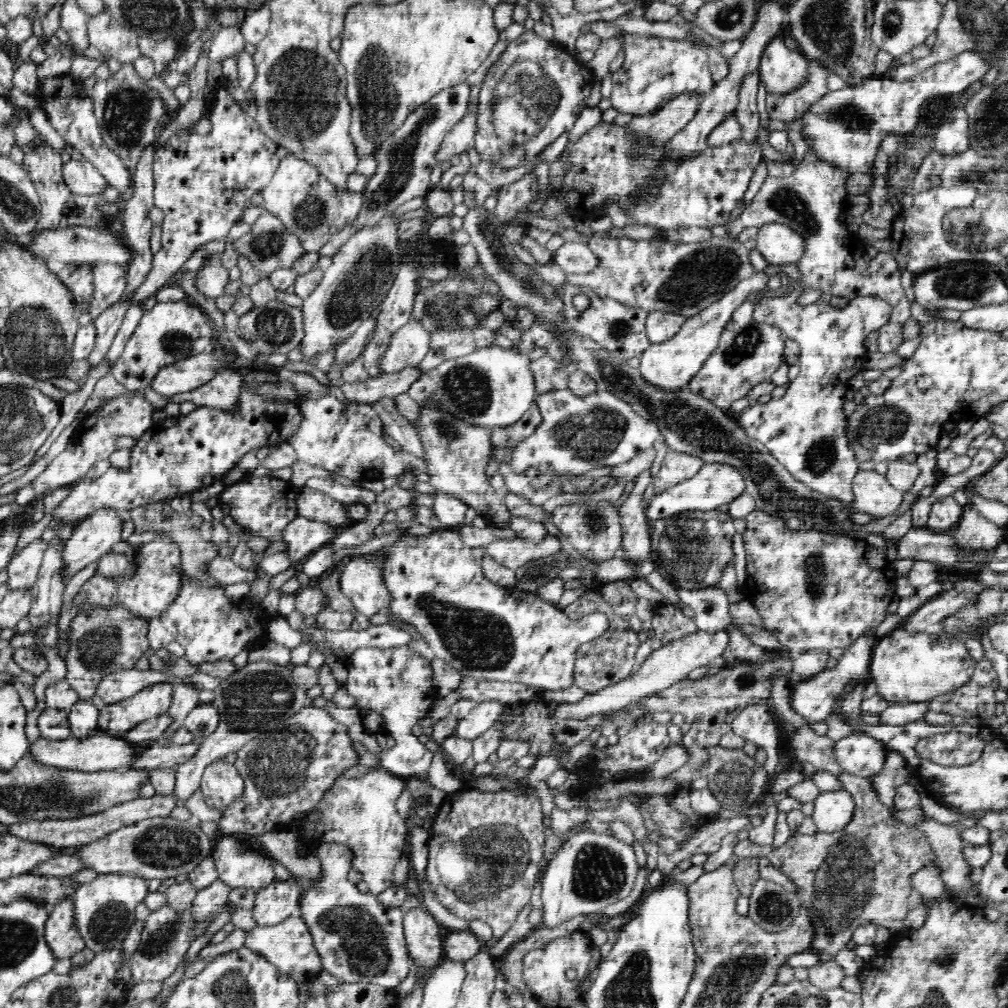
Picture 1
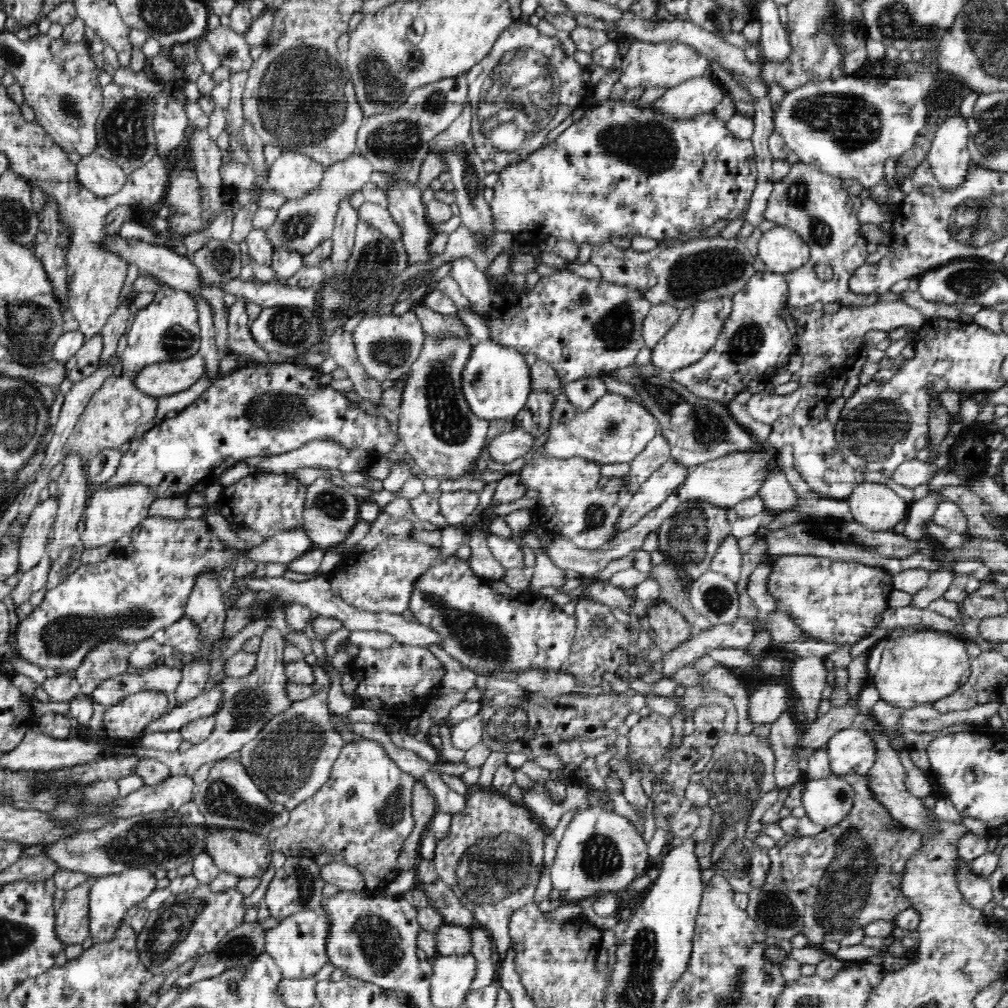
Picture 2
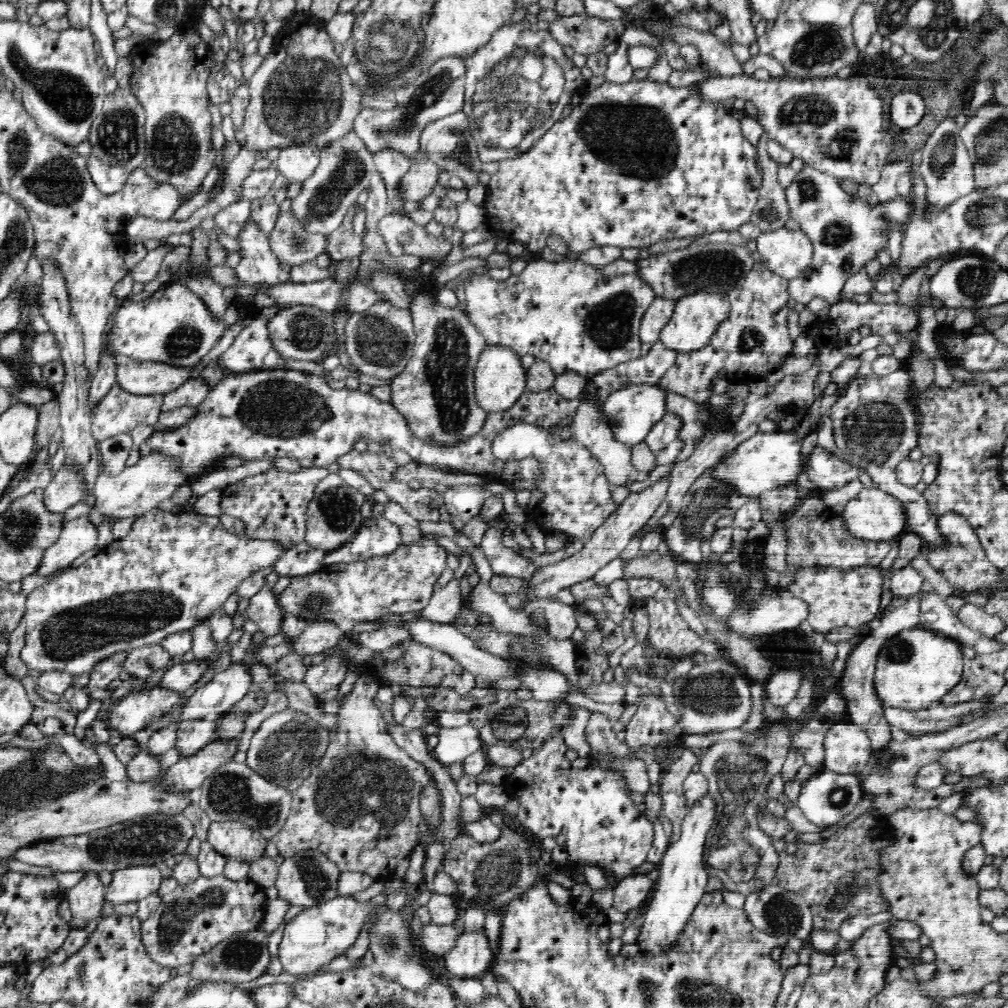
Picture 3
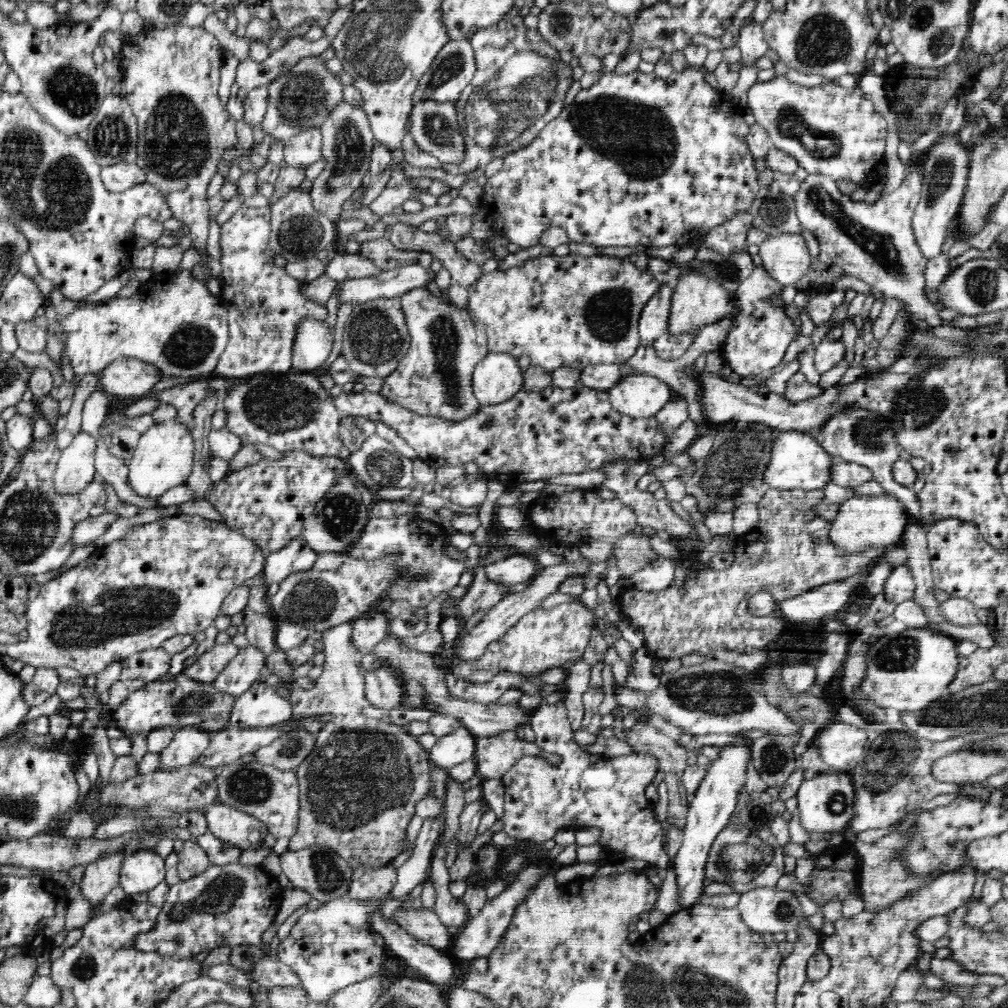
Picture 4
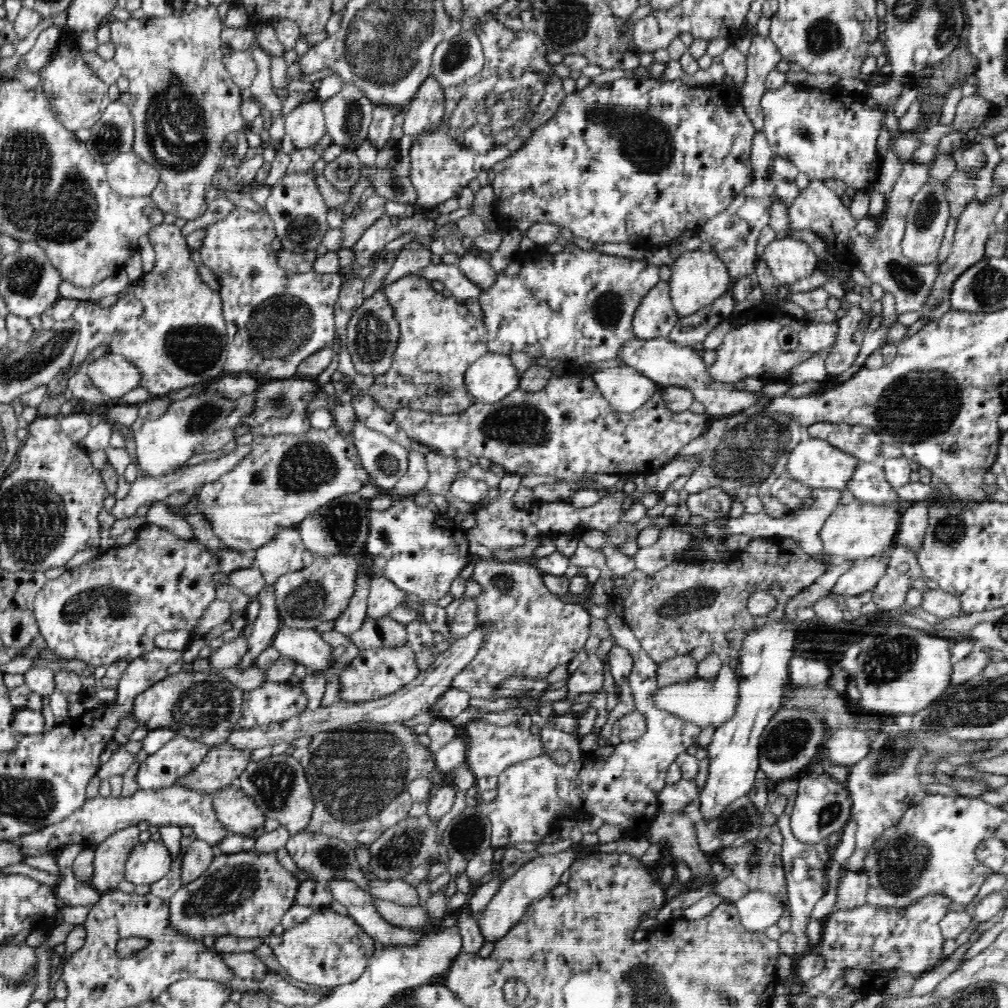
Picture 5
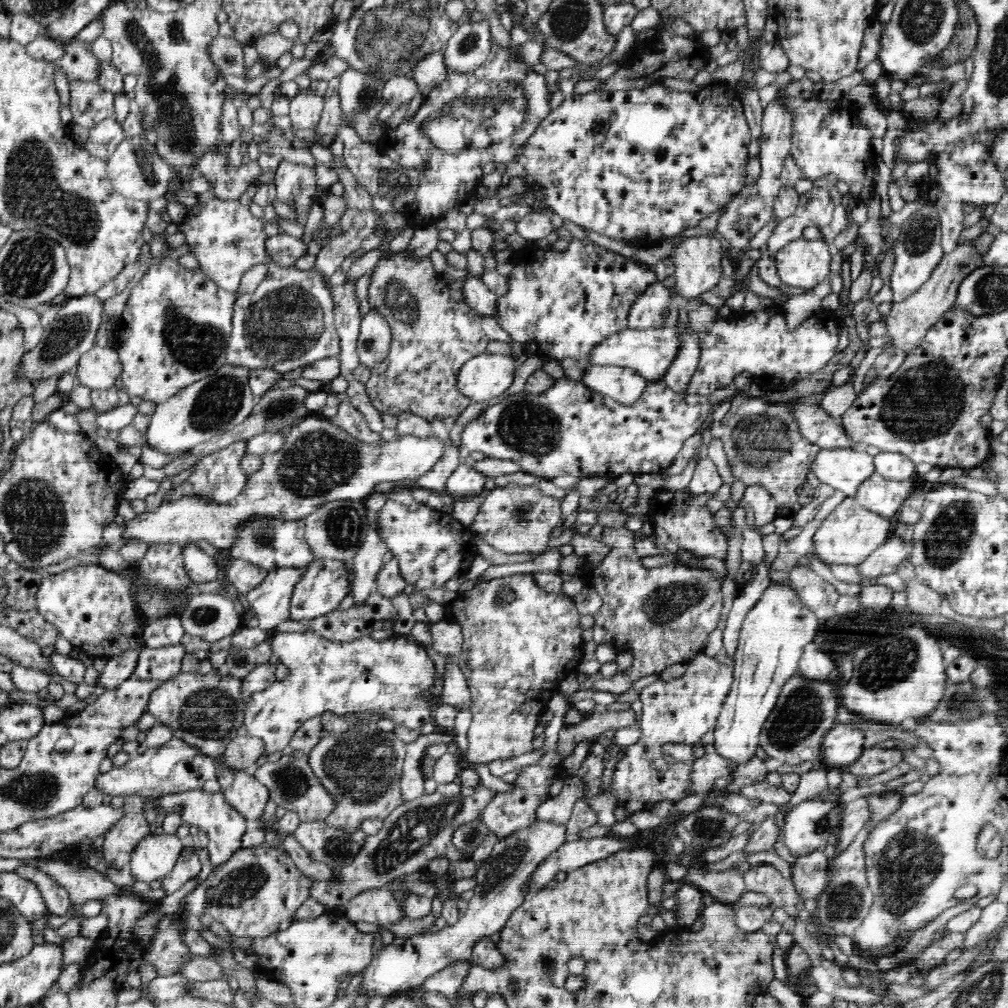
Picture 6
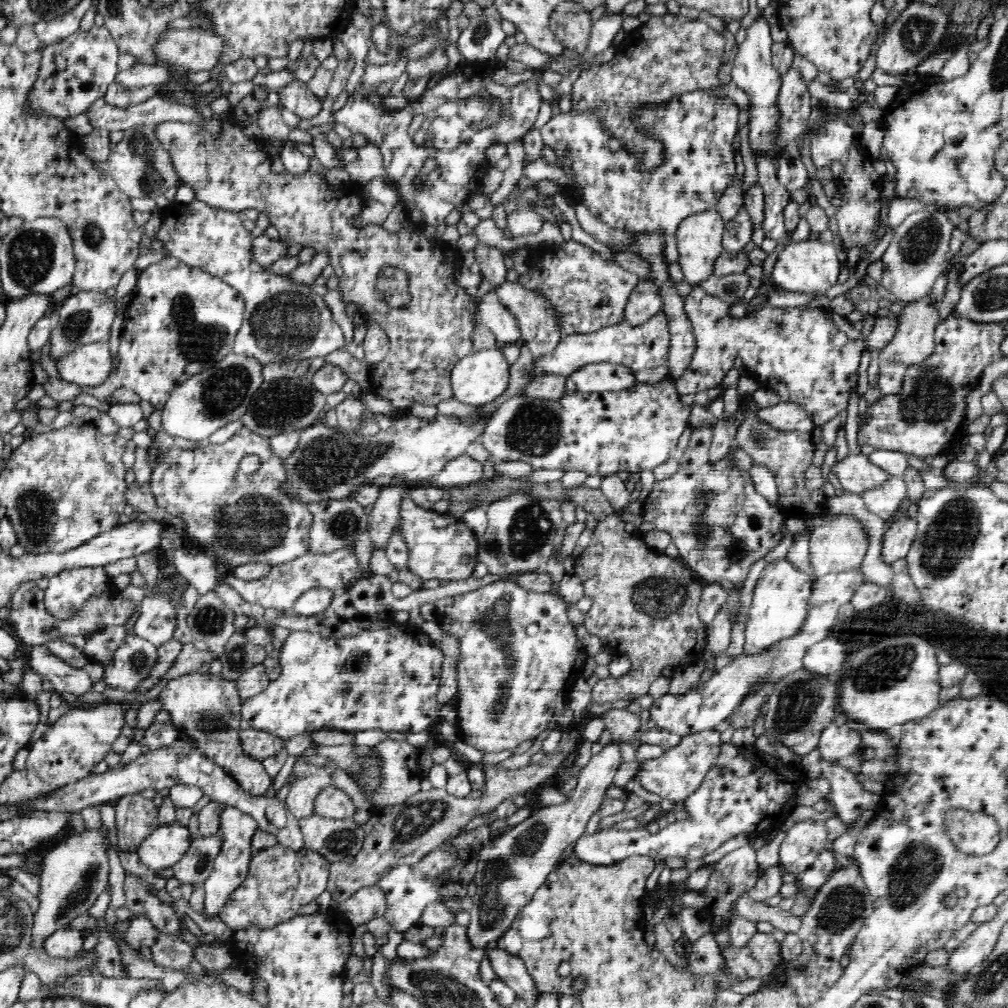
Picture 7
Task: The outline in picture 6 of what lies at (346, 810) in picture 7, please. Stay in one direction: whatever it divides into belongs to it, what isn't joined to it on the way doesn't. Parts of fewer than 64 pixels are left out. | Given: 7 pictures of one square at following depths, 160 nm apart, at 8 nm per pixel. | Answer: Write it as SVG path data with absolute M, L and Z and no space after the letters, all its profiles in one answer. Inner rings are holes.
M290 752L276 755L266 762L264 766L255 768L253 776L256 777L256 780L262 782L262 785L268 787L270 800L277 807L298 813L300 823L325 821L334 810L334 801L314 776L314 771L312 771L312 767L308 763L306 754L301 758L295 758Z

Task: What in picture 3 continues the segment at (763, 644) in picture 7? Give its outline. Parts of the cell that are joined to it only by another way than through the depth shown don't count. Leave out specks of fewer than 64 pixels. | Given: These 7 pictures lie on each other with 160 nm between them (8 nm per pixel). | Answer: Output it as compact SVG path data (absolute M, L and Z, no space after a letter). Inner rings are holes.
M708 795L702 796L686 814L681 827L680 840L669 843L660 859L656 890L650 897L648 907L642 909L644 922L640 927L640 935L635 941L639 946L639 953L649 955L664 952L668 946L672 946L682 934L684 926L688 924L690 914L705 896L709 875L707 864L704 863L704 842L706 842L706 834L714 823L715 807L714 800Z

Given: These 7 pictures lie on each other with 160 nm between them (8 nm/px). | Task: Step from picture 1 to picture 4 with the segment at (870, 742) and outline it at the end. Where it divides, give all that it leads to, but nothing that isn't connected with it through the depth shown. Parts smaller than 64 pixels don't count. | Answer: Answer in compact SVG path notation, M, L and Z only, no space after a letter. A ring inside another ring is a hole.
M838 721L820 729L816 740L820 756L831 771L848 774L864 759L868 742L864 729Z

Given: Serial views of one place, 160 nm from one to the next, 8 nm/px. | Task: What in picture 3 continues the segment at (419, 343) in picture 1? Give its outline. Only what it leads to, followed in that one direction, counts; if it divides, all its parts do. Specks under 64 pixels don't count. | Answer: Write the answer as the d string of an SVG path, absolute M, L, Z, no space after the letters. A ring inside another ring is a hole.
M380 302L365 312L352 313L345 327L345 349L351 364L362 374L382 380L398 376L410 360L415 346L415 331L410 310Z

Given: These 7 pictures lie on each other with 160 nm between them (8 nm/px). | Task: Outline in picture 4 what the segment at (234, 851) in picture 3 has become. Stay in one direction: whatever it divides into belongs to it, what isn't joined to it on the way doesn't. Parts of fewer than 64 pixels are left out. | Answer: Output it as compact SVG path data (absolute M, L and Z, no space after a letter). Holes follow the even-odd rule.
M220 803L208 806L206 821L207 830L218 840L234 844L242 851L260 848L269 833L258 818Z

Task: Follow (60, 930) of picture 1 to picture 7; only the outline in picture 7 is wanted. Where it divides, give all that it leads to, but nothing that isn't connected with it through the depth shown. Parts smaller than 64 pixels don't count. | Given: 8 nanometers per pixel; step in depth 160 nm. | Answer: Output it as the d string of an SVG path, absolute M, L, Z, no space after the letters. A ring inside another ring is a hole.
M141 794L127 795L115 804L116 846L126 852L137 852L140 843L159 827L158 808L154 800L146 800Z

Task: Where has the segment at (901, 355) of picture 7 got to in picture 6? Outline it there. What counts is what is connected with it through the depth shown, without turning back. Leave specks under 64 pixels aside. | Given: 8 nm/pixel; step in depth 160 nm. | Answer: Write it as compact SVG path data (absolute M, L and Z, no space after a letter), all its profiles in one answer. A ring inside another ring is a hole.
M972 241L958 245L950 254L944 253L943 260L938 268L932 272L930 279L921 287L918 292L911 295L907 300L892 304L892 310L884 318L887 336L892 340L892 347L902 349L905 352L912 352L922 346L922 340L938 320L942 319L944 313L955 308L957 293L960 284L976 271L976 268L983 266L983 256L976 251Z

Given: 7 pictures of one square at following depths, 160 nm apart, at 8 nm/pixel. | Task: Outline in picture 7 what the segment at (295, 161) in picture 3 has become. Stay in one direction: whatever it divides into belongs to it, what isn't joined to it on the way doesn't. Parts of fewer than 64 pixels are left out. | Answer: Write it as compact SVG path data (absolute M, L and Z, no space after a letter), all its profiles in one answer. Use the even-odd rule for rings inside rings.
M292 80L278 92L283 108L294 112L301 120L310 120L322 110L322 101L306 87L306 82Z

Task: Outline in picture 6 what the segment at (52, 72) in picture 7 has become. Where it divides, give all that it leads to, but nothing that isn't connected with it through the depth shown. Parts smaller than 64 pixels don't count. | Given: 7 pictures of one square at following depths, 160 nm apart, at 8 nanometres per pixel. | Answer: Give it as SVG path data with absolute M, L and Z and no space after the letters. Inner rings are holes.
M77 37L72 39L70 45L63 45L65 56L54 63L54 66L66 74L68 84L78 79L82 79L82 82L96 82L100 60L92 53L91 45L92 43L81 41Z

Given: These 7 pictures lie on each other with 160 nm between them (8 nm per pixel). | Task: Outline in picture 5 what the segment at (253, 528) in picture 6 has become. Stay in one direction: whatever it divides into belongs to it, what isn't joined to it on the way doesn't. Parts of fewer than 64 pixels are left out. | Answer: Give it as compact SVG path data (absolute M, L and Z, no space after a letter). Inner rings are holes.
M297 527L282 528L277 536L255 551L254 566L262 573L265 584L275 584L277 578L312 564L315 555L305 548Z

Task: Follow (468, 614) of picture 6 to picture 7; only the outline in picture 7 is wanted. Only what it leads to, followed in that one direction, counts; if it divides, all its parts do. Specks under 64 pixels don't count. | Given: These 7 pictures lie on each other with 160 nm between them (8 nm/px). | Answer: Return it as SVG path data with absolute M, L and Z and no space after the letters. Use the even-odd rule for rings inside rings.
M502 578L499 581L491 582L484 585L482 588L460 594L458 596L445 597L437 600L435 603L435 618L440 627L444 628L444 631L448 635L454 635L460 645L460 656L456 660L456 678L457 678L457 704L456 711L459 714L459 719L456 724L456 730L458 739L462 742L473 746L475 749L482 751L483 753L498 753L504 750L513 750L522 744L524 740L531 740L534 736L538 736L544 728L552 728L552 726L562 726L562 730L568 732L568 726L572 724L572 718L574 718L573 710L566 710L564 704L569 702L568 695L571 693L572 687L576 684L576 681L580 680L582 671L584 670L584 664L589 656L584 644L580 642L580 639L576 637L576 631L574 631L574 624L568 617L568 603L560 597L560 595L554 592L550 593L537 593L529 591L522 586L518 585L516 581L510 580L510 578Z

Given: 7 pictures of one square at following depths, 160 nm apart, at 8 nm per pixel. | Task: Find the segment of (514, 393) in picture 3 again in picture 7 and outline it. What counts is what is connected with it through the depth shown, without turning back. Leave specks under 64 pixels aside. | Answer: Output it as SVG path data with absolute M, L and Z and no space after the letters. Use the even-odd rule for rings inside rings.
M500 349L473 350L452 367L451 385L453 397L461 403L475 407L491 403L507 390L509 368L510 365Z

